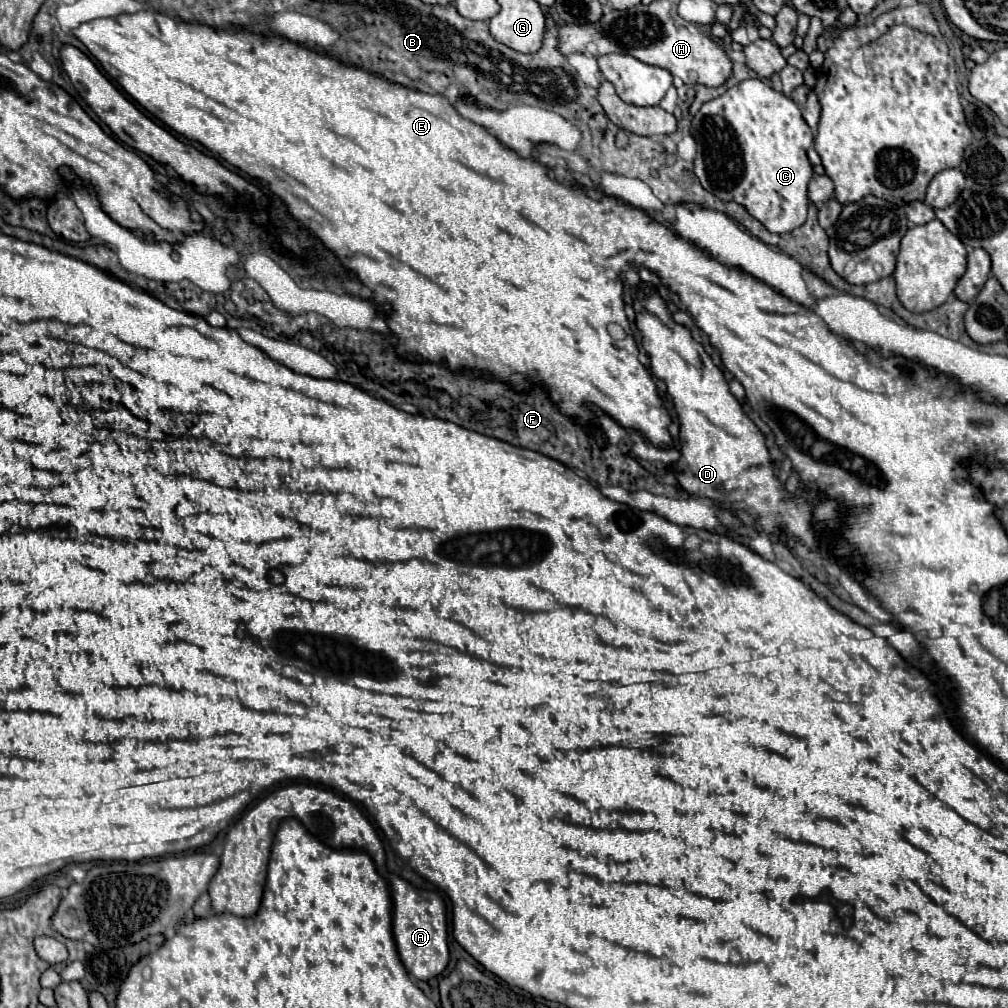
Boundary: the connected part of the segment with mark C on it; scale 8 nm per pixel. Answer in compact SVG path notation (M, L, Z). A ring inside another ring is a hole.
M745 79L699 109L691 121L691 135L697 141L695 175L709 193L723 201L743 205L771 233L787 233L805 223L809 205L807 183L813 177L813 165L807 157L807 149L813 145L813 131L791 97L773 91L759 79Z

